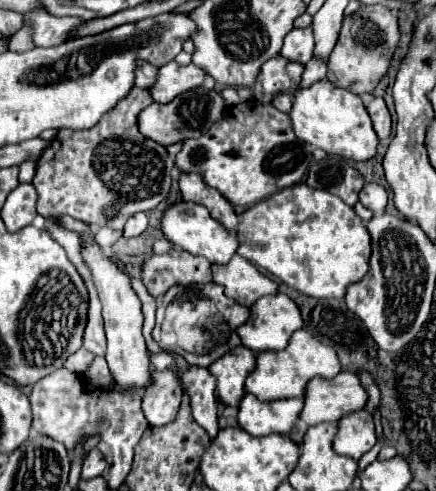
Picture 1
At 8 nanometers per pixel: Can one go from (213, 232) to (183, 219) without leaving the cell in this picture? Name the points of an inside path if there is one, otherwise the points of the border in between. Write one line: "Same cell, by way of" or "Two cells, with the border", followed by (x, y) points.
Same cell, by way of (198, 224)

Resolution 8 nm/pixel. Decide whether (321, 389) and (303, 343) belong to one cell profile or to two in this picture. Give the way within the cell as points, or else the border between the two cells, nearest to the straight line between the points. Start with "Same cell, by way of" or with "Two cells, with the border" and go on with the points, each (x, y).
Two cells, with the border (304, 399), (306, 392), (308, 391), (309, 383), (311, 383), (313, 379), (319, 378), (329, 380), (330, 378), (337, 376), (341, 371)

